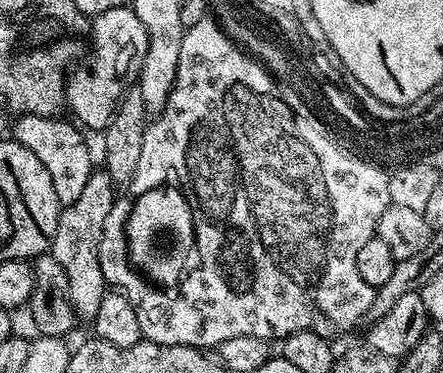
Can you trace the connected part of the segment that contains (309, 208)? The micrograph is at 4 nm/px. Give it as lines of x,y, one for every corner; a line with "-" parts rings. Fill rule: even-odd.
214,17
201,19
198,24
192,25
191,27
185,28
185,30
183,30
182,40
180,41
180,61
176,67
174,88
172,88
170,91
170,96
164,105
164,109
157,112
156,117
151,118
149,122
147,122
146,132
144,133
144,149
140,153
140,165
136,165
136,173
129,181
128,190
131,191
131,196
134,197
149,193
150,197
152,197
152,201
156,203
156,205
152,205
150,209
147,209
147,211
150,211
150,217
147,217
146,219
146,223
150,221
150,227
152,227
152,231
154,231
154,235
152,235
152,253
156,251
156,255
158,255
158,257
178,257
178,255
184,255
184,267
182,267
180,271
170,271
170,269
166,269
166,271
150,271
150,269
146,269
146,267
140,263
140,265
136,265
136,267
138,267
140,271
144,271
144,273
138,273
138,277
136,277
134,273
130,273
128,269
124,269
124,239
122,239
122,221
120,221
120,219
124,219
124,217
126,217
126,211
128,211
128,201
115,202
114,207
108,213
108,221
104,221
104,229
102,230
102,244
100,245
100,265
102,266
102,272
104,273
107,284
109,284
111,288
117,289
119,292
121,292
121,294
126,295
128,297
128,301
136,309
136,319
140,321
140,329
142,330
143,340
149,341
151,343
159,343
160,345
188,345
189,347
200,347
203,349
217,349
224,341
228,341
231,337
260,337
261,339
267,341
281,341
283,339
287,339
289,335
296,333
297,331
315,331
315,333
318,335
335,337
334,335
342,335
345,333
345,331
352,330
358,322
363,322
363,320
366,319
368,309
374,300
376,288
372,285
368,285
368,281
364,281
364,277
360,277
356,268
353,267
349,262
342,263
339,265
339,267
334,267
334,259
347,258
346,260
352,261
354,258
356,258
356,256
358,256
360,249
364,249
364,245
368,245
368,241
375,238
380,217
384,217
384,213
390,208
391,205
389,189
384,186
384,180
382,179
381,175
378,174
378,171
374,171
374,167
365,167
364,161
361,159
361,157
347,150
347,148
343,146
343,144
339,142
339,140
335,138
333,134
322,135
322,131
318,131
318,128
323,123
323,120
317,116
314,117
313,113
305,107
305,105
300,101
301,96
299,95
299,92
295,90
293,86
283,85
282,83
281,86
261,66
263,66
263,64
259,62
259,60
255,59
253,55
247,55
246,52
243,51
242,48
239,47
238,44
235,43
225,31
223,31
222,26
219,25
218,20
-
240,139
246,139
246,141
262,141
262,143
266,141
266,145
268,145
268,147
280,147
280,151
284,151
284,147
296,147
296,151
306,151
306,163
240,163
-
314,270
324,271
322,279
324,282
326,282
326,284
324,284
323,287
313,287

